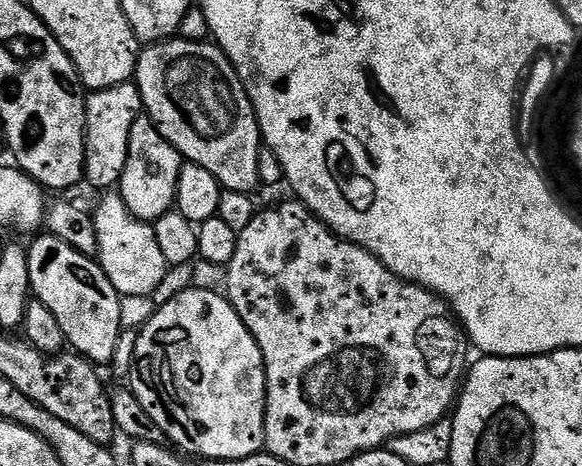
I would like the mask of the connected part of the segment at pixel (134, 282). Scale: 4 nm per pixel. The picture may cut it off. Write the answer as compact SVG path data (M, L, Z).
M109 191L98 203L93 213L97 232L96 260L101 269L111 279L115 291L122 297L143 295L152 297L153 292L163 282L164 275L171 268L170 258L159 247L154 226L148 221L135 219L123 203L120 192Z

